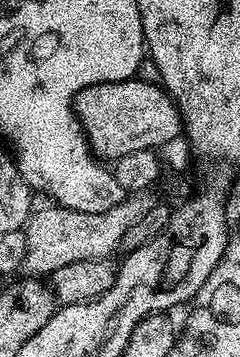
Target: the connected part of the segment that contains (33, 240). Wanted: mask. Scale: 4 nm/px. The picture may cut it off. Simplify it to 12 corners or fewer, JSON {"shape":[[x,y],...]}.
{"shape":[[151,192],[97,213],[37,208],[23,228],[27,276],[111,258]]}

